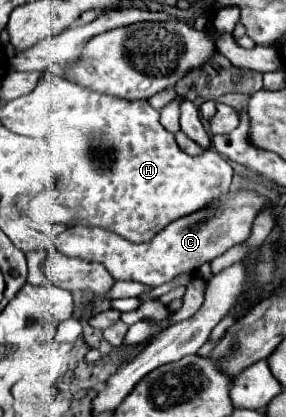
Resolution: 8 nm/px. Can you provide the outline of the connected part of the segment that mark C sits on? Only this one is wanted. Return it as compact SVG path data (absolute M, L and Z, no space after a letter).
M227 191L225 197L221 197L221 205L209 205L209 209L199 209L189 217L179 217L161 229L161 233L157 233L153 239L143 243L127 241L125 237L109 233L101 227L69 227L59 235L57 247L67 257L79 257L105 265L115 281L137 281L149 287L157 287L173 281L183 273L195 275L203 263L211 263L233 245L247 241L253 221L265 205L267 199L255 191Z

